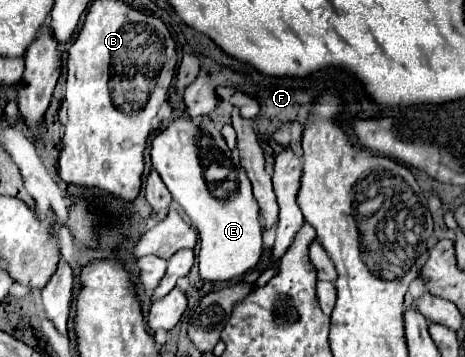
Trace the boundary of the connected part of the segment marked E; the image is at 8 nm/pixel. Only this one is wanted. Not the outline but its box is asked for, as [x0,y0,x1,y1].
[151,118,261,282]

